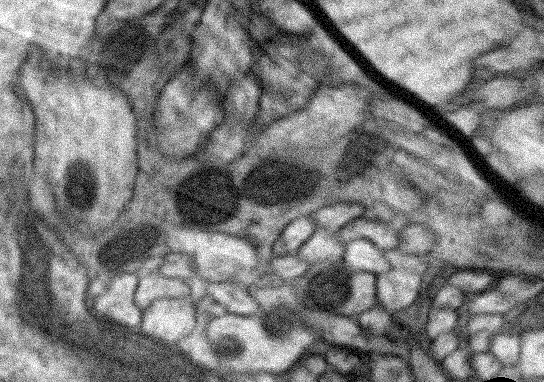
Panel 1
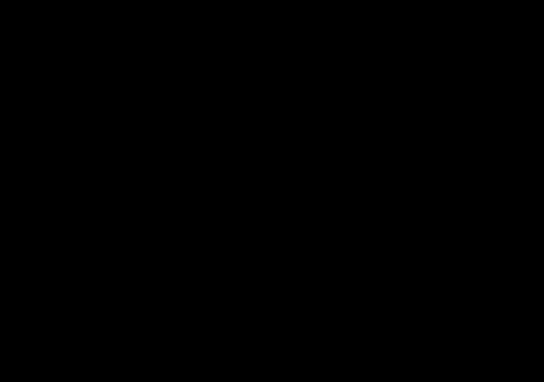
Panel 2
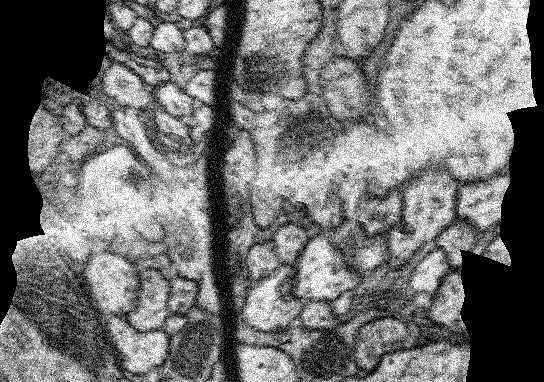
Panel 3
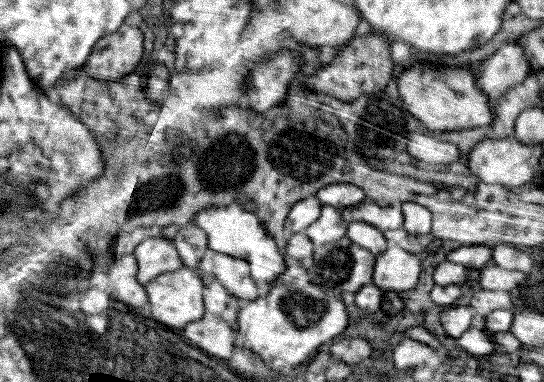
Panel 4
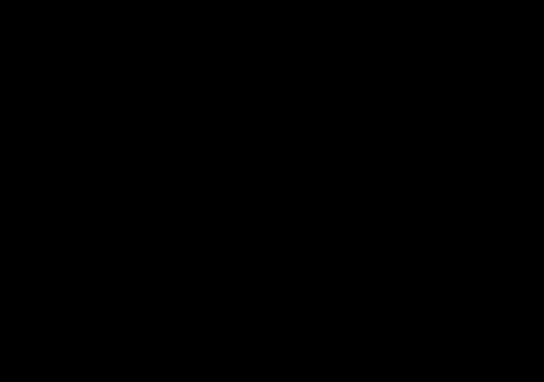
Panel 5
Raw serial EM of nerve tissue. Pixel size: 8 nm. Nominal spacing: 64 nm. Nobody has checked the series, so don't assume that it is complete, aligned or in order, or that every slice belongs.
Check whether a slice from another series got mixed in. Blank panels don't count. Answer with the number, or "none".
none

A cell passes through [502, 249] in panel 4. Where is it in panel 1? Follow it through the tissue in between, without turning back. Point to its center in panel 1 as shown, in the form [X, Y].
[515, 286]

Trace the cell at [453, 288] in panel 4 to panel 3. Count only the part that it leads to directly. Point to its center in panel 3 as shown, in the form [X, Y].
[167, 37]

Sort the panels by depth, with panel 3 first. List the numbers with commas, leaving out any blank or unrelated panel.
3, 1, 4

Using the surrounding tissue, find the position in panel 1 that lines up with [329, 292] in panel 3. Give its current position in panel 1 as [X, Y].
[198, 35]

